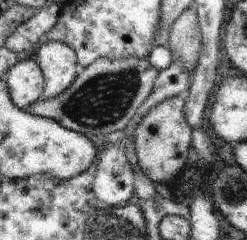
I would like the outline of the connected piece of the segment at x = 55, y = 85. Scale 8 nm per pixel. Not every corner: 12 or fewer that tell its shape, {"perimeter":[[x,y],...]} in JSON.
{"perimeter":[[58,40],[33,55],[55,99],[78,78],[74,48]]}

